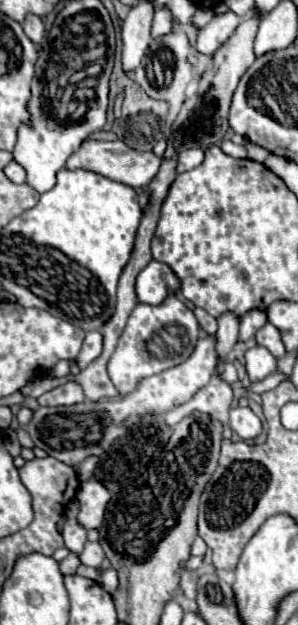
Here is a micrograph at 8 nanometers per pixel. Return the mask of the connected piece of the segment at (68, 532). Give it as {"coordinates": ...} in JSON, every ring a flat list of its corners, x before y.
{"coordinates":[[72,501,66,509,66,525,62,529,62,537,66,543,66,549,80,555,86,543,86,531,82,531,82,527,78,527,78,523,74,523,74,515,78,513,78,501]]}

